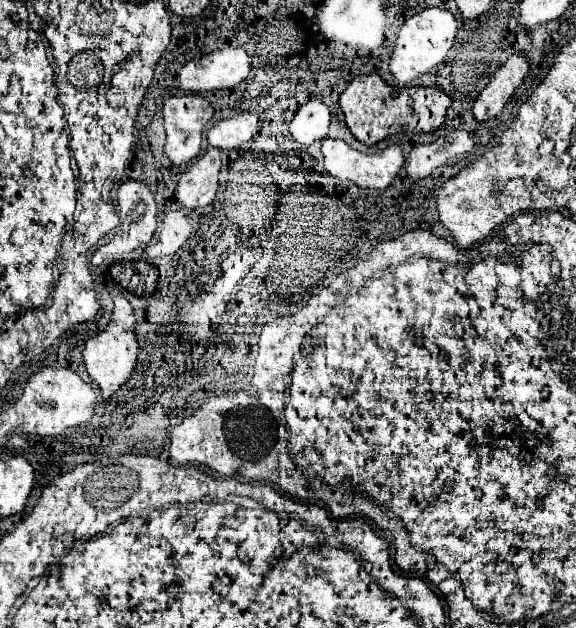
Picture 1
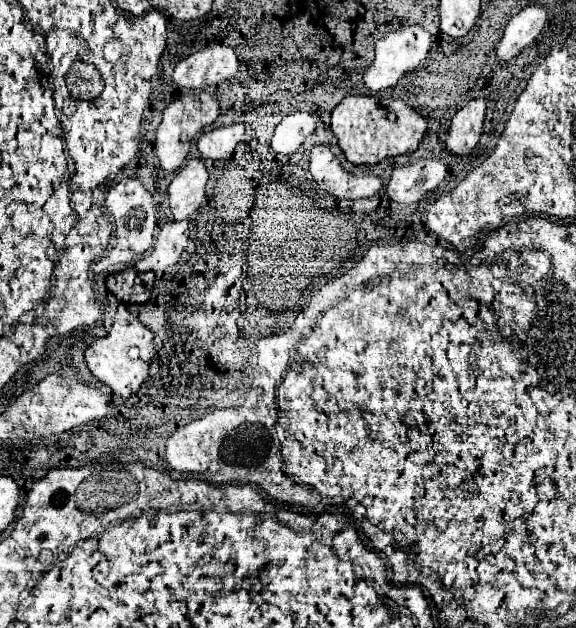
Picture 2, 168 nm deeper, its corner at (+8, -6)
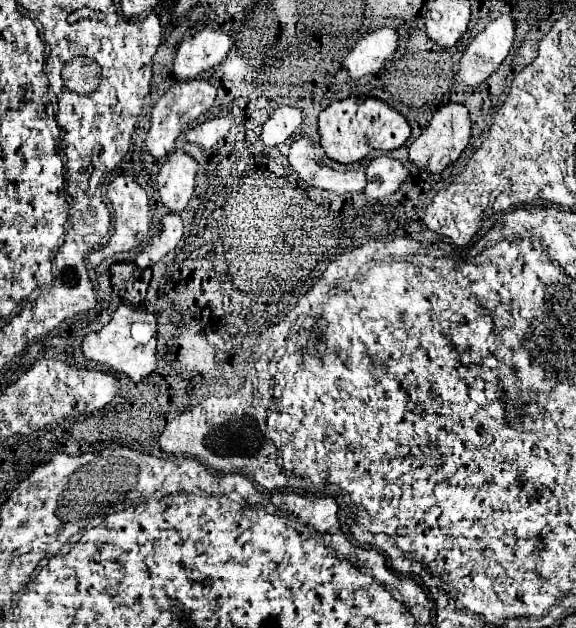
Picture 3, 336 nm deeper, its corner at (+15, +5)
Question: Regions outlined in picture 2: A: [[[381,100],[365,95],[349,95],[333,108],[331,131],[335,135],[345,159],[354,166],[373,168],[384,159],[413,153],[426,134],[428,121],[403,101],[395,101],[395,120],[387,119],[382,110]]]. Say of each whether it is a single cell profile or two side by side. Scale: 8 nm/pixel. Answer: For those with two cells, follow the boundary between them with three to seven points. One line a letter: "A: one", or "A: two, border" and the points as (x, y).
A: one

